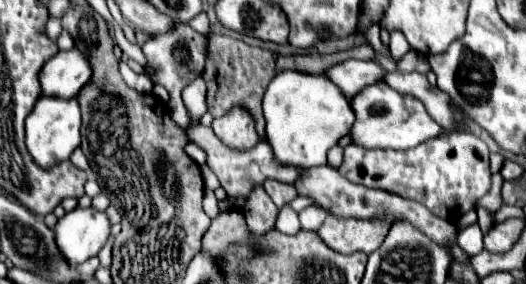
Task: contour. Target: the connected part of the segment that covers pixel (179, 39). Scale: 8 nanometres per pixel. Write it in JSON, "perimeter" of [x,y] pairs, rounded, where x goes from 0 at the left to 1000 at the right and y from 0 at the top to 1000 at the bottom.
{"perimeter":[[[338,85],[338,106],[331,106],[331,120],[300,120],[300,134],[285,134],[274,162],[274,197],[281,211],[281,232],[278,232],[278,268],[289,282],[289,296],[304,296],[312,303],[319,324],[323,324],[323,394],[327,394],[327,415],[346,444],[354,451],[357,444],[357,394],[346,366],[346,345],[342,345],[342,324],[369,282],[384,261],[388,246],[388,204],[392,204],[392,127],[376,120],[373,106],[365,106],[357,85]]]}

